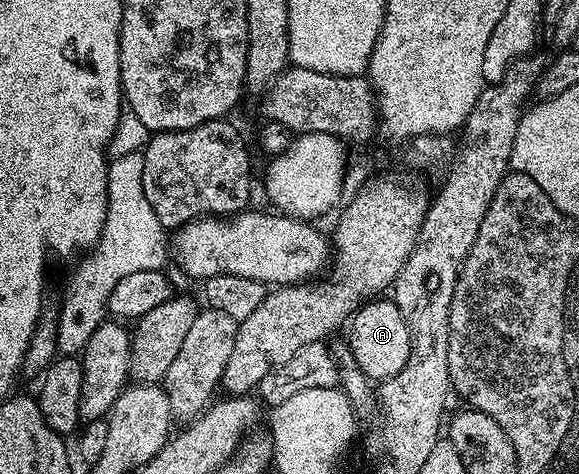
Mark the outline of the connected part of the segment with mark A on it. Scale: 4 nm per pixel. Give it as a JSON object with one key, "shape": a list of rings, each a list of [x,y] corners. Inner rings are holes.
{"shape":[[[372,299],[360,305],[351,314],[351,320],[345,329],[346,348],[351,350],[351,358],[371,383],[382,383],[397,375],[397,371],[405,367],[411,350],[411,332],[407,326],[407,318],[401,315],[394,300],[383,300]]]}

